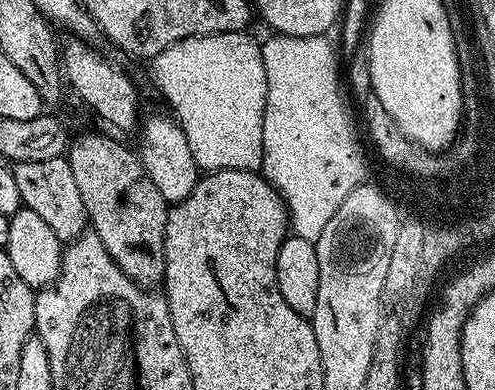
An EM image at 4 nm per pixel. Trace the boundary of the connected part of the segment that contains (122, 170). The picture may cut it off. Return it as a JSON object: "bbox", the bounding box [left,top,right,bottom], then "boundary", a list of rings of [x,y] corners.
{"bbox":[67,134,169,288],"boundary":[[[81,134],[72,139],[67,147],[67,157],[71,164],[71,172],[75,175],[75,185],[79,187],[79,196],[83,196],[83,208],[88,225],[91,227],[92,233],[99,236],[99,240],[103,240],[103,248],[107,248],[107,252],[111,256],[111,260],[115,260],[115,264],[119,264],[119,268],[128,276],[132,282],[146,288],[157,288],[165,281],[165,229],[167,228],[167,216],[169,215],[169,206],[163,195],[156,188],[155,183],[151,180],[151,176],[145,171],[143,163],[136,149],[128,150],[121,142],[116,142],[113,138],[108,138],[105,134]]]}

